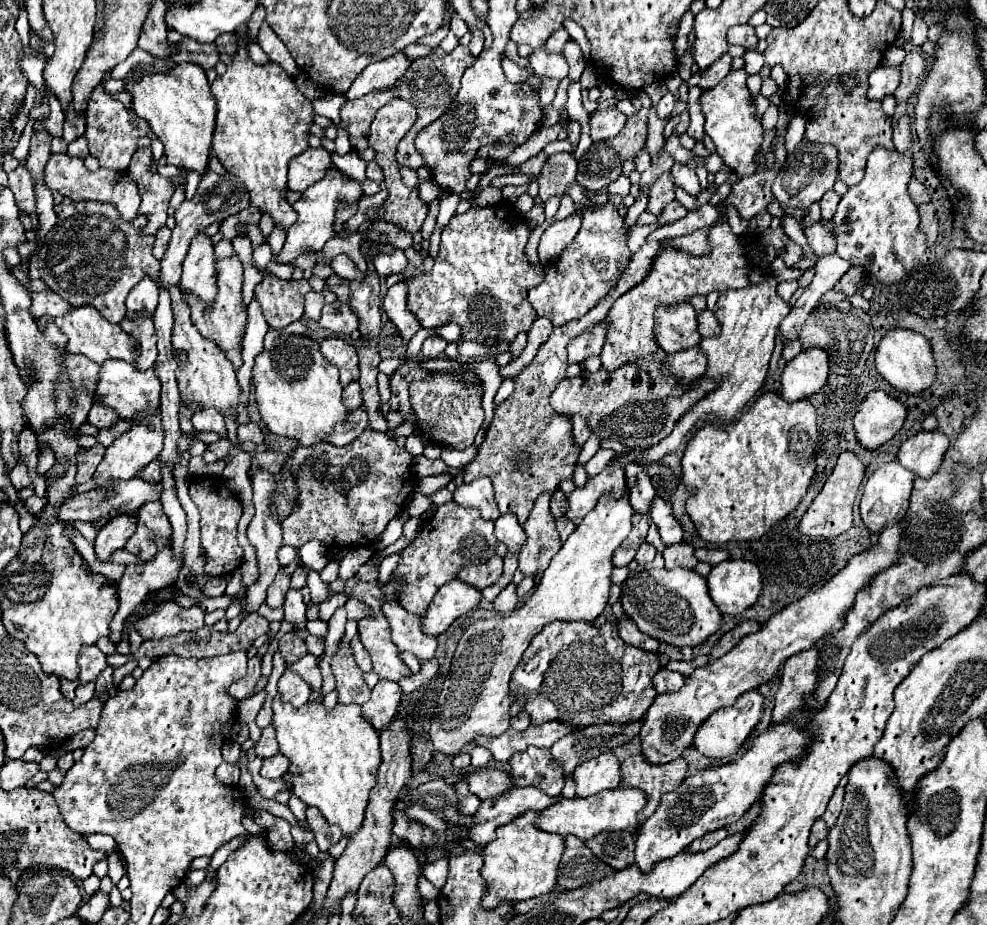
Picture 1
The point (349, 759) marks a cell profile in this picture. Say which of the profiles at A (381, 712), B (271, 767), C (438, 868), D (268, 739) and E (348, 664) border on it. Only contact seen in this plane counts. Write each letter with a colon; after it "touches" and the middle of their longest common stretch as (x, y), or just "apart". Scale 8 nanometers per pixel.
A: touches (367, 720)
B: touches (287, 758)
C: apart
D: touches (275, 737)
E: touches (349, 703)

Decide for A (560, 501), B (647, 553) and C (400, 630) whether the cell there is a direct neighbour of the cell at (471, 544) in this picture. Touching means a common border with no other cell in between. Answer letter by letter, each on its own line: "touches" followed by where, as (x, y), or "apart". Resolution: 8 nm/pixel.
A: apart
B: apart
C: touches (404, 609)

